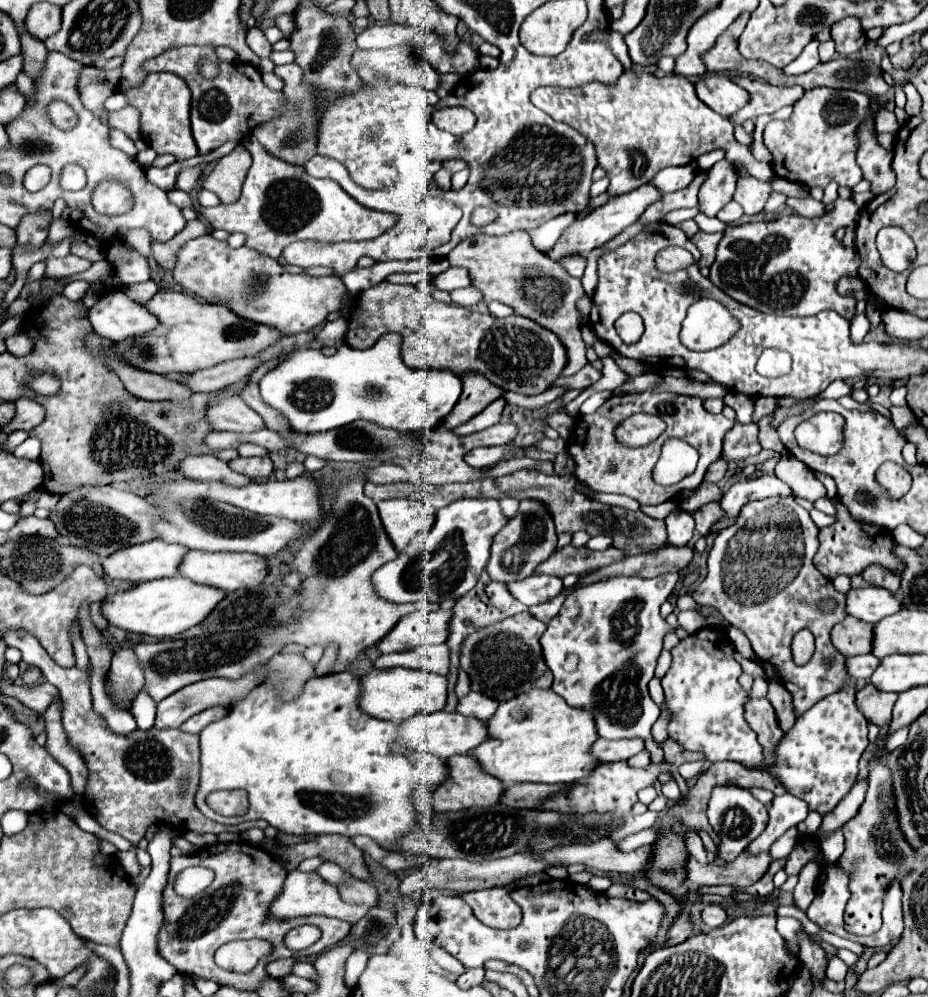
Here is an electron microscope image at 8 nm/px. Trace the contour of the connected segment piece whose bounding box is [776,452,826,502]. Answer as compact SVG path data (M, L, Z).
M788 452L782 454L782 458L780 458L778 466L776 466L776 476L792 488L794 496L806 498L810 502L826 496L824 486L814 478L812 470L808 470L802 462L798 462Z

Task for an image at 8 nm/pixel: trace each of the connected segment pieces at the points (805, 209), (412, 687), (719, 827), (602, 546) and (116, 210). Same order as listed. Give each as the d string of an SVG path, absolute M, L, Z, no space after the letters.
M788 198L786 204L788 204L794 212L798 212L798 214L802 214L802 216L808 216L808 218L820 218L820 216L826 214L826 206L824 206L822 202L818 202L818 200L814 200L814 198L808 198L808 200Z
M388 668L388 670L372 670L362 676L362 698L360 706L370 716L380 720L400 722L414 714L428 714L440 712L446 706L448 698L448 678L426 672L426 670L410 670L410 668Z
M716 786L712 790L710 802L708 802L708 822L712 830L722 838L720 858L724 862L732 862L768 824L768 810L762 802L758 802L746 788L740 786Z
M594 536L590 538L590 542L586 544L586 548L592 548L592 550L606 550L612 546L612 538L610 536Z
M104 182L92 196L94 208L102 214L122 214L132 208L132 194L128 194L128 188L124 188L124 184Z

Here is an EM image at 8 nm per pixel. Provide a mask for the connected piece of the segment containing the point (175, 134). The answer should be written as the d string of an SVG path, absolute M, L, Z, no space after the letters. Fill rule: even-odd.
M154 72L148 74L140 88L132 88L126 94L130 104L134 104L142 118L142 138L158 152L158 154L174 154L176 160L186 160L198 154L192 128L190 128L190 90L180 80L180 76L170 72Z

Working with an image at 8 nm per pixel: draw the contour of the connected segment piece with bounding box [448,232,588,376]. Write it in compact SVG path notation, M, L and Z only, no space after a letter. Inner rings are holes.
M514 232L502 238L492 238L486 234L472 236L462 240L448 254L448 262L450 266L464 266L472 272L474 286L482 290L484 302L498 300L512 306L516 314L528 316L530 320L544 324L544 328L552 328L552 332L556 332L568 348L568 368L564 368L562 376L576 374L588 362L586 344L580 334L582 314L576 308L576 302L584 296L584 288L580 280L566 274L560 264L536 250L526 232Z

